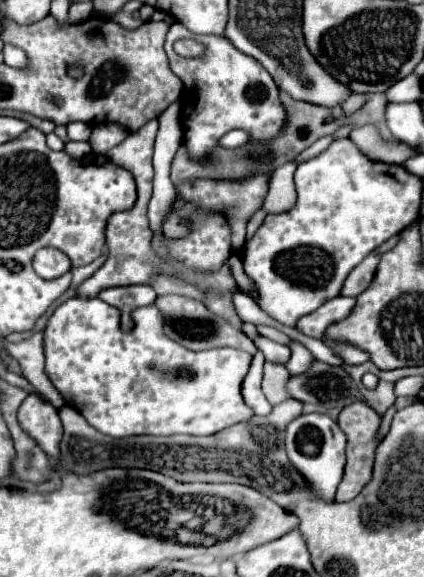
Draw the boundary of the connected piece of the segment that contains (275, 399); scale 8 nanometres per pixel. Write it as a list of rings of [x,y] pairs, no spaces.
[[[264,361],[264,381],[262,381],[262,391],[266,395],[266,399],[272,405],[278,405],[286,399],[290,399],[290,393],[286,389],[286,383],[290,379],[288,369],[282,365],[280,367],[280,377],[276,377],[276,363]]]

